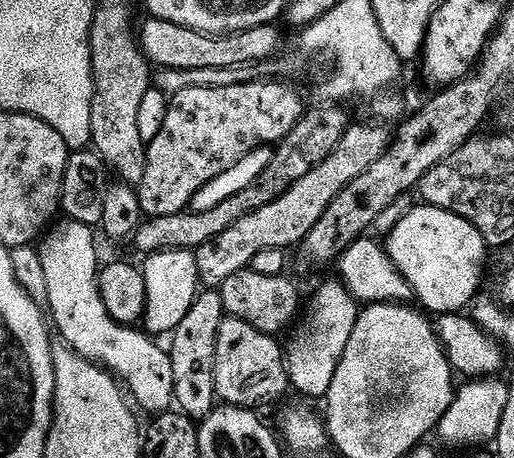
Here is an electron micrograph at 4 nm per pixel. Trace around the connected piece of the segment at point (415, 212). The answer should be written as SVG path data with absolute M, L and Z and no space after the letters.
M417 204L401 219L398 227L387 234L386 248L396 270L410 283L415 300L420 300L419 304L429 314L459 314L467 310L481 292L480 280L484 277L489 246L474 226L450 211Z

